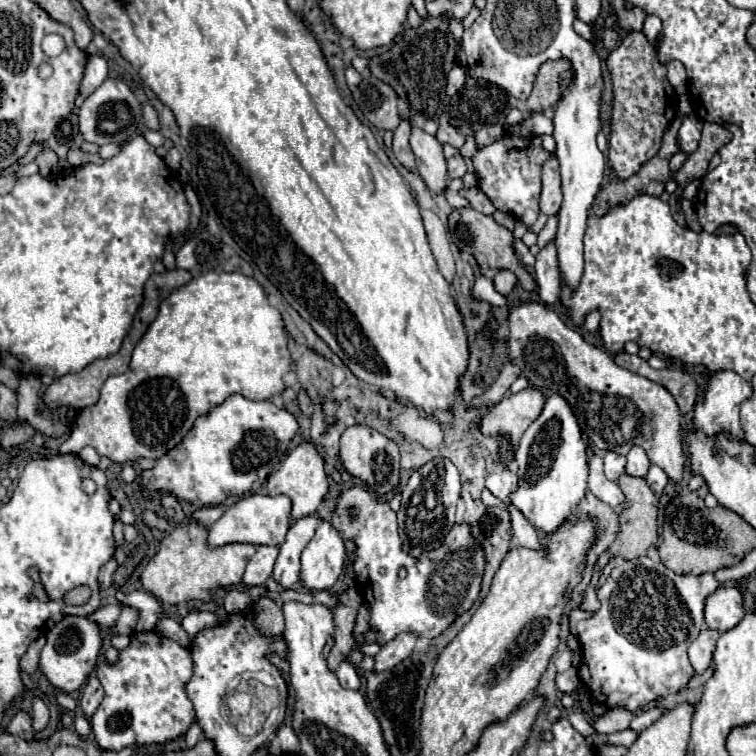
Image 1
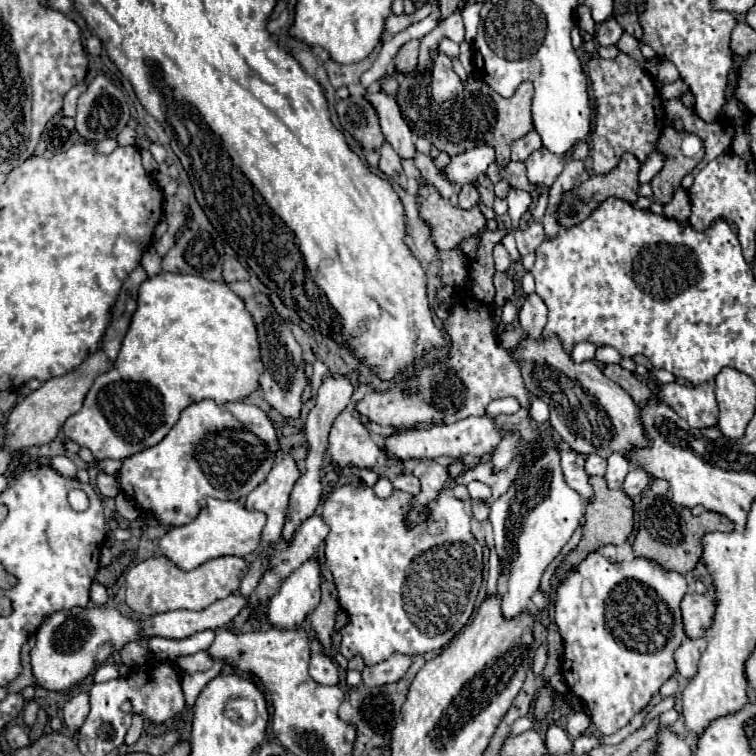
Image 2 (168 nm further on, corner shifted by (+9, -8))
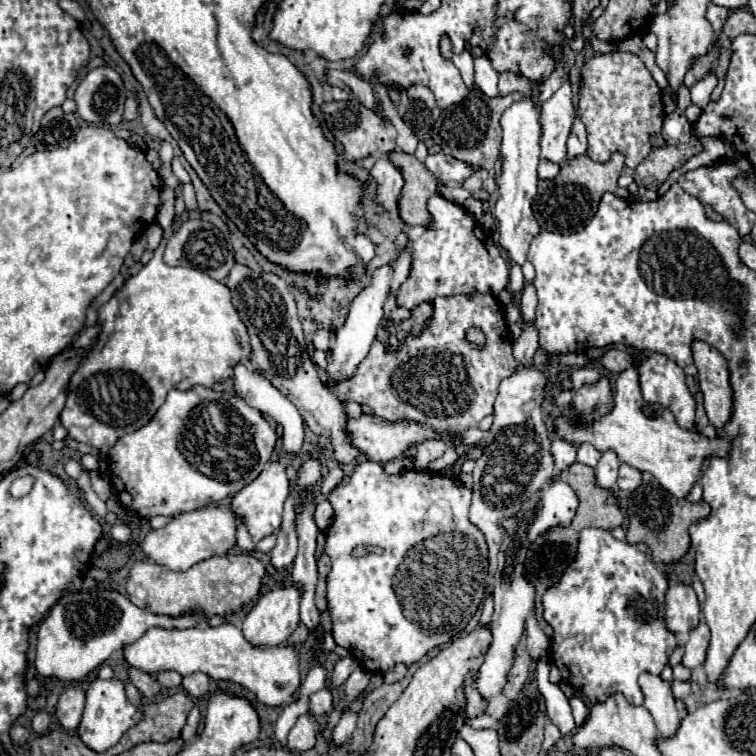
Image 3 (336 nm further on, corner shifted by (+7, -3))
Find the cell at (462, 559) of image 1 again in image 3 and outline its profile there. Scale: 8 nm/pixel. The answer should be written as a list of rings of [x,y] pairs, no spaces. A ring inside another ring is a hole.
[[[372,460],[358,464],[358,468],[350,476],[350,480],[338,484],[330,492],[328,500],[334,508],[334,520],[332,520],[330,528],[326,530],[326,548],[324,548],[324,552],[332,558],[332,570],[328,574],[328,610],[332,614],[332,626],[334,626],[332,632],[334,632],[336,644],[346,648],[360,662],[362,668],[366,668],[370,672],[386,672],[388,668],[392,668],[398,662],[410,666],[410,664],[418,662],[422,656],[426,656],[428,650],[432,650],[440,644],[446,644],[456,634],[460,634],[466,628],[466,624],[470,622],[470,618],[474,616],[480,600],[484,598],[484,590],[486,590],[488,548],[486,548],[484,534],[468,520],[470,498],[472,498],[472,492],[466,486],[454,482],[452,478],[436,476],[436,474],[428,474],[428,472],[420,472],[420,470],[408,470],[398,476],[390,476],[390,474],[384,474],[382,466]],[[356,546],[378,546],[380,550],[370,552],[366,556],[354,556]]]

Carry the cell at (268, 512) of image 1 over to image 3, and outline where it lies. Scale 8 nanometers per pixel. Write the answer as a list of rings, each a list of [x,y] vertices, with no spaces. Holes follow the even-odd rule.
[[[204,506],[172,518],[160,530],[152,530],[144,538],[142,548],[148,554],[148,558],[170,570],[188,570],[206,558],[228,554],[236,546],[236,532],[242,522],[244,520],[228,506]]]

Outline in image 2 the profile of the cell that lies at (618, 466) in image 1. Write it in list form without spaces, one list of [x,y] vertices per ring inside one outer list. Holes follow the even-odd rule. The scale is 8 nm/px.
[[[586,455],[584,469],[588,475],[604,475],[604,467],[606,467],[606,459],[602,459],[600,455]]]

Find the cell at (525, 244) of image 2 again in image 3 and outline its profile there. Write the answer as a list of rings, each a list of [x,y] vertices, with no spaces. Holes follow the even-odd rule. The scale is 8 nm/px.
[[[536,96],[524,98],[520,104],[512,104],[504,114],[502,114],[502,148],[500,154],[504,158],[502,166],[502,176],[498,180],[498,202],[494,208],[494,216],[498,220],[498,236],[500,244],[508,250],[510,258],[518,262],[520,266],[526,262],[526,252],[530,242],[540,234],[540,224],[534,218],[532,212],[532,200],[536,196],[536,186],[538,186],[538,138],[540,138],[540,120],[538,114],[540,110],[534,106]]]

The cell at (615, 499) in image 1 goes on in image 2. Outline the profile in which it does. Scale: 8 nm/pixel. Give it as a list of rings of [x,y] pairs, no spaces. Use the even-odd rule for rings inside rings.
[[[560,449],[560,467],[564,481],[580,493],[584,501],[590,501],[594,497],[592,485],[588,483],[588,475],[584,471],[584,455],[576,453],[572,449]]]

